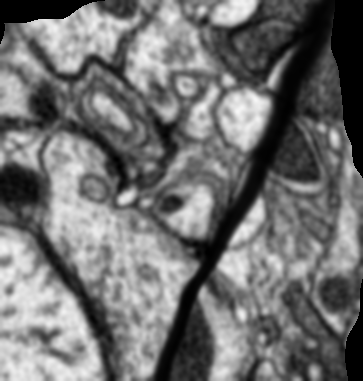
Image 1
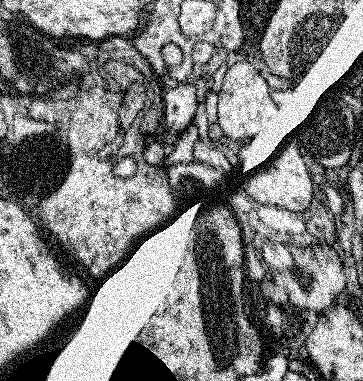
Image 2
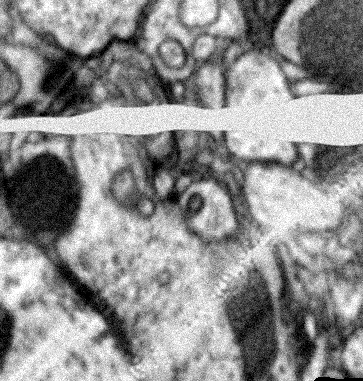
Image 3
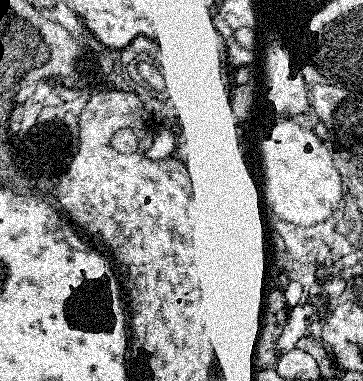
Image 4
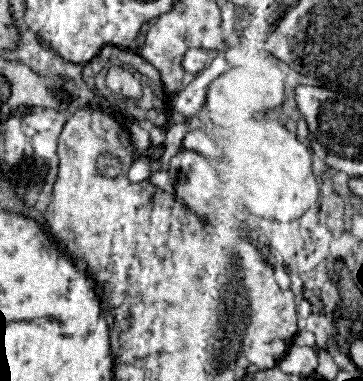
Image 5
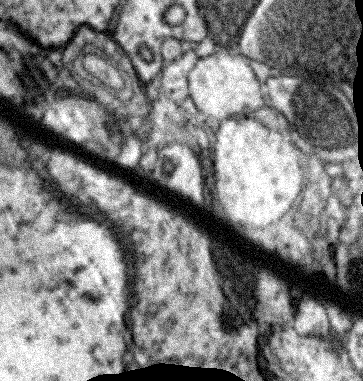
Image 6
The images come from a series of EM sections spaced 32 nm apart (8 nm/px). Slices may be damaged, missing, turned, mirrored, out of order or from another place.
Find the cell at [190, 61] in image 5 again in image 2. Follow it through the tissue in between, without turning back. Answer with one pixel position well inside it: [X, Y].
[202, 53]

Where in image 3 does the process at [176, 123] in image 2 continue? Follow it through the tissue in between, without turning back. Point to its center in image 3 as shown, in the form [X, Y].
[186, 135]

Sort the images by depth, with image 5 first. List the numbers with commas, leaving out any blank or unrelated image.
5, 1, 6, 4, 3, 2

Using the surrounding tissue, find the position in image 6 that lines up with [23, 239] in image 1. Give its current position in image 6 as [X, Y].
[26, 181]

